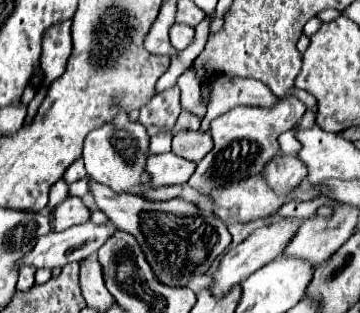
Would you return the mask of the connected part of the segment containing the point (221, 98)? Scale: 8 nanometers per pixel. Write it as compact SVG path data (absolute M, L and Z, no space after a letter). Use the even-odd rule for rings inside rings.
M222 73L216 77L215 83L218 84L210 84L211 97L207 105L207 117L203 119L200 131L209 130L209 123L213 121L211 115L223 115L239 105L273 107L279 101L267 85L255 79L239 79L235 75Z

